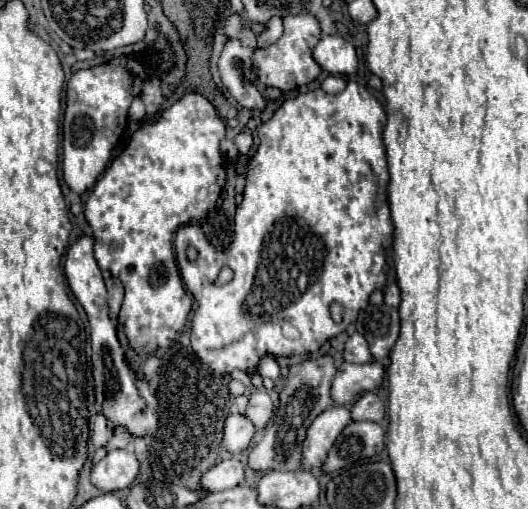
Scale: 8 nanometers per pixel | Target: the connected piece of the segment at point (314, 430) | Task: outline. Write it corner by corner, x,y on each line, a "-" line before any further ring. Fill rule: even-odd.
332,406
322,412
308,428
302,442
302,468
314,470
322,468
330,446
336,442
338,434
350,422
350,410
344,406

